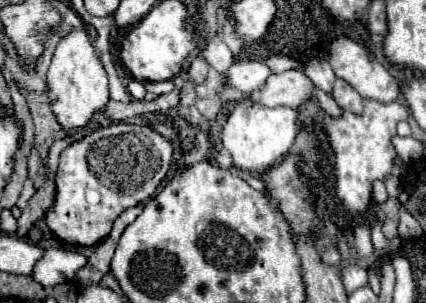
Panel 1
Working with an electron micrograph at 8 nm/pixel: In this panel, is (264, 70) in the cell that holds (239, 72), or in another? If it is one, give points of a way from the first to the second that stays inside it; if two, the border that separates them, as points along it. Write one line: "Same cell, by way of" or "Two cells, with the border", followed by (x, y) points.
Same cell, by way of (251, 69)

